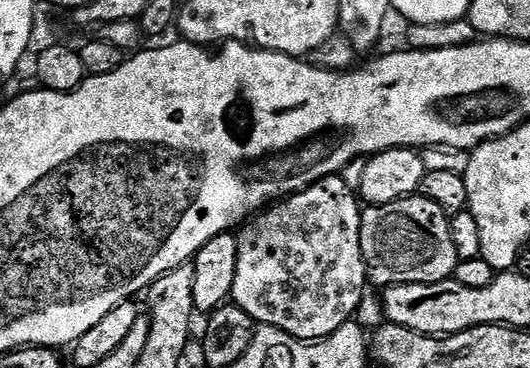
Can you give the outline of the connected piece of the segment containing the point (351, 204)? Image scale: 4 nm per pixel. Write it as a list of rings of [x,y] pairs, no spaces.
[[[339,175],[327,177],[317,185],[292,193],[254,214],[238,230],[237,275],[230,300],[259,325],[272,325],[299,341],[322,341],[354,318],[369,278],[361,251],[361,201],[343,179]]]

